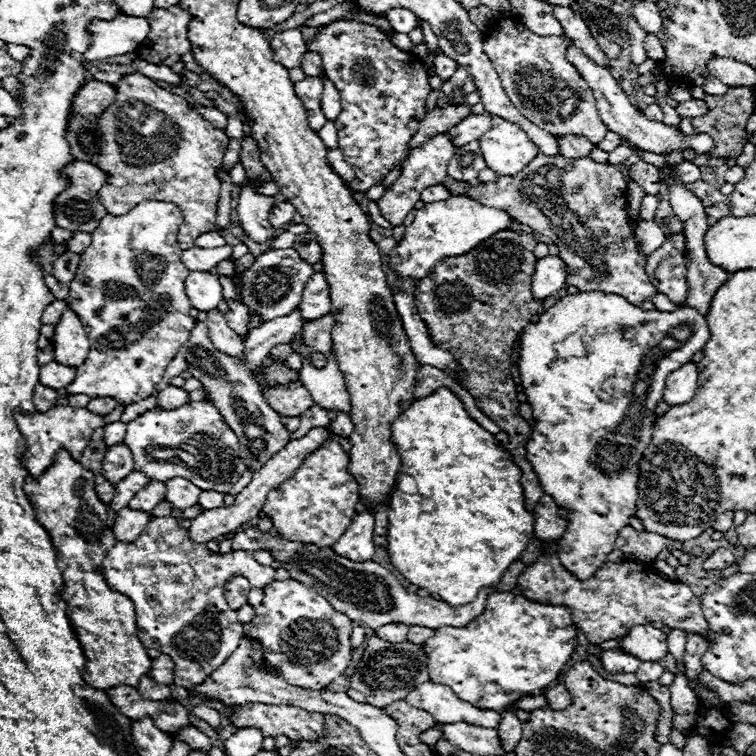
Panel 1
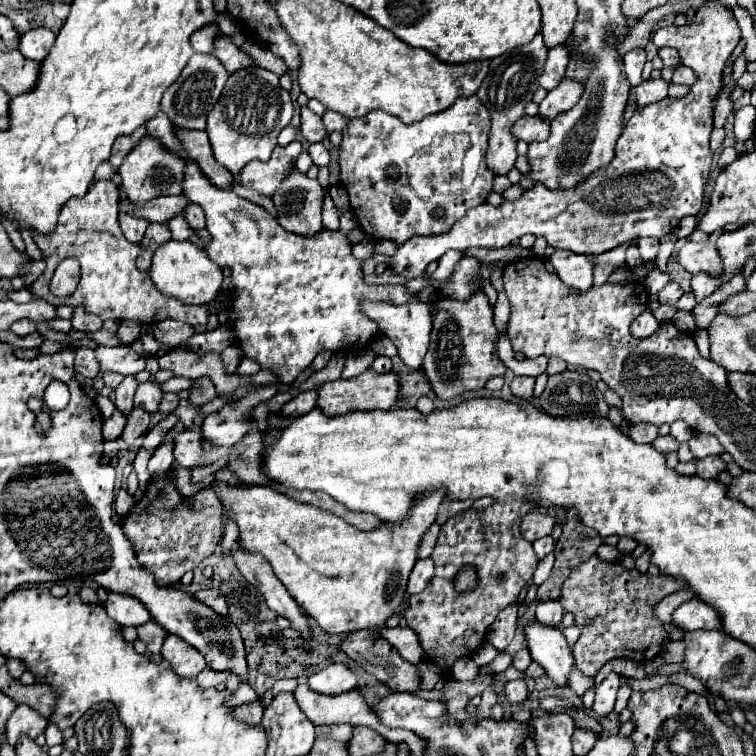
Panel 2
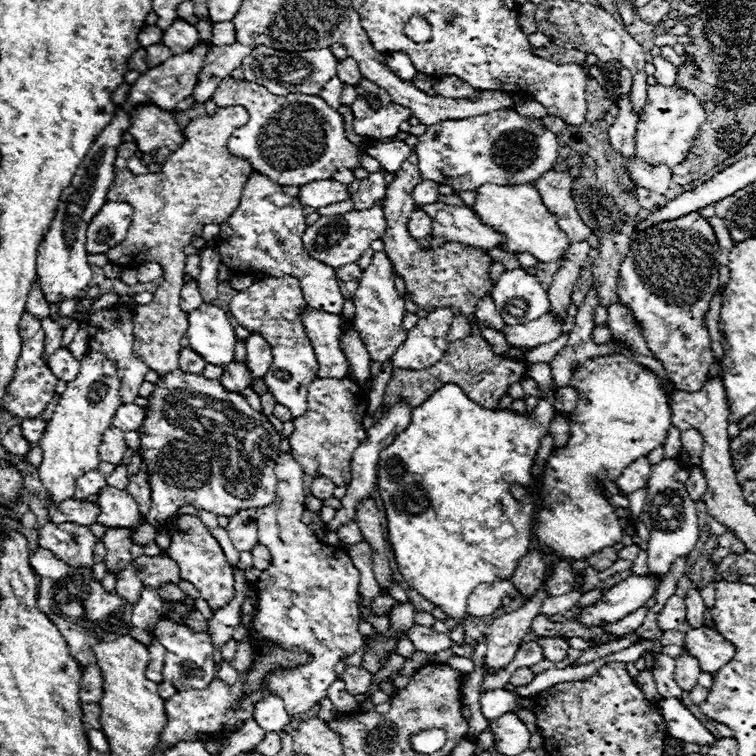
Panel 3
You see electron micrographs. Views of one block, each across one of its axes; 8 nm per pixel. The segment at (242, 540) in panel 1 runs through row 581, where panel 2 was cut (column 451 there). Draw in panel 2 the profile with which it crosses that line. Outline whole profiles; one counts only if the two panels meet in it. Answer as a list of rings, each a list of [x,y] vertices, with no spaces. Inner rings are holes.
[[[476,290],[468,300],[462,300],[462,302],[458,302],[454,298],[442,298],[442,302],[438,302],[438,310],[434,314],[432,340],[430,340],[430,348],[428,348],[428,354],[422,364],[422,370],[426,372],[436,396],[442,400],[450,400],[466,390],[484,388],[488,378],[504,374],[506,364],[498,358],[496,344],[498,344],[498,330],[492,320],[492,304],[482,290]]]

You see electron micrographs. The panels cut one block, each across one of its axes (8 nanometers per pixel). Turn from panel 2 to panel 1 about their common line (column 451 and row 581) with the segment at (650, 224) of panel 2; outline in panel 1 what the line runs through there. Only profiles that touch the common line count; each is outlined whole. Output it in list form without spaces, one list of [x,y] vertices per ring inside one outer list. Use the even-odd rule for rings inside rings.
[[[236,576],[226,584],[226,602],[230,604],[230,608],[238,610],[244,604],[248,604],[248,592],[252,590],[250,582],[244,576]]]

